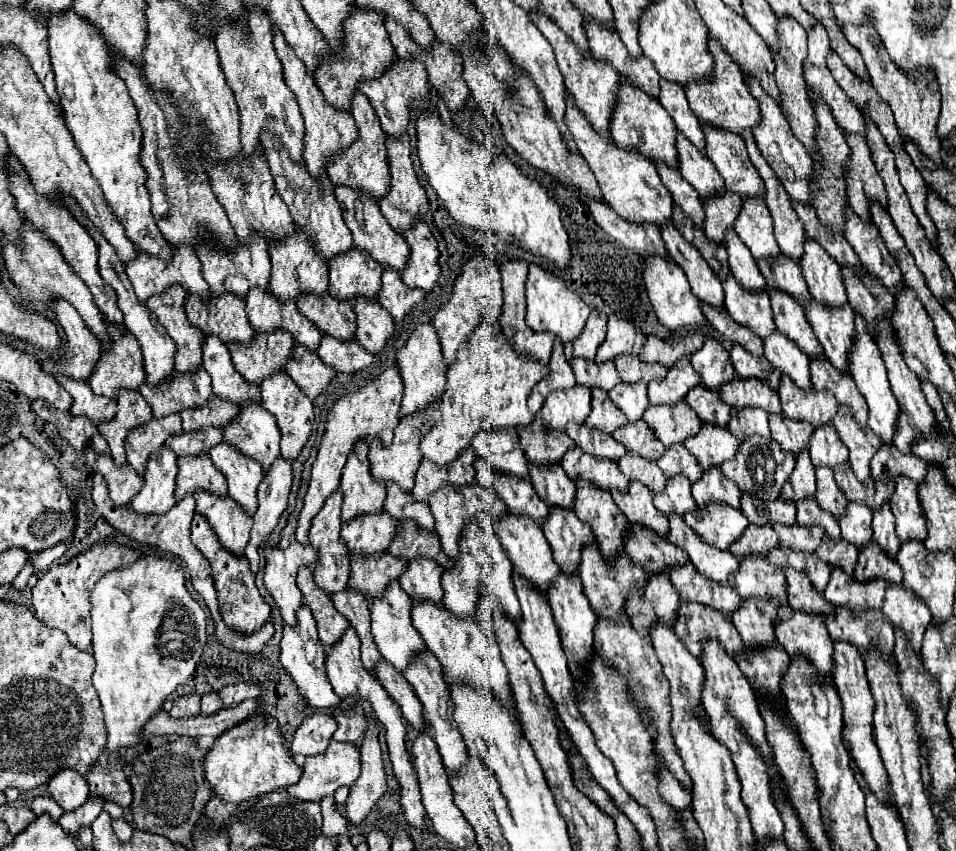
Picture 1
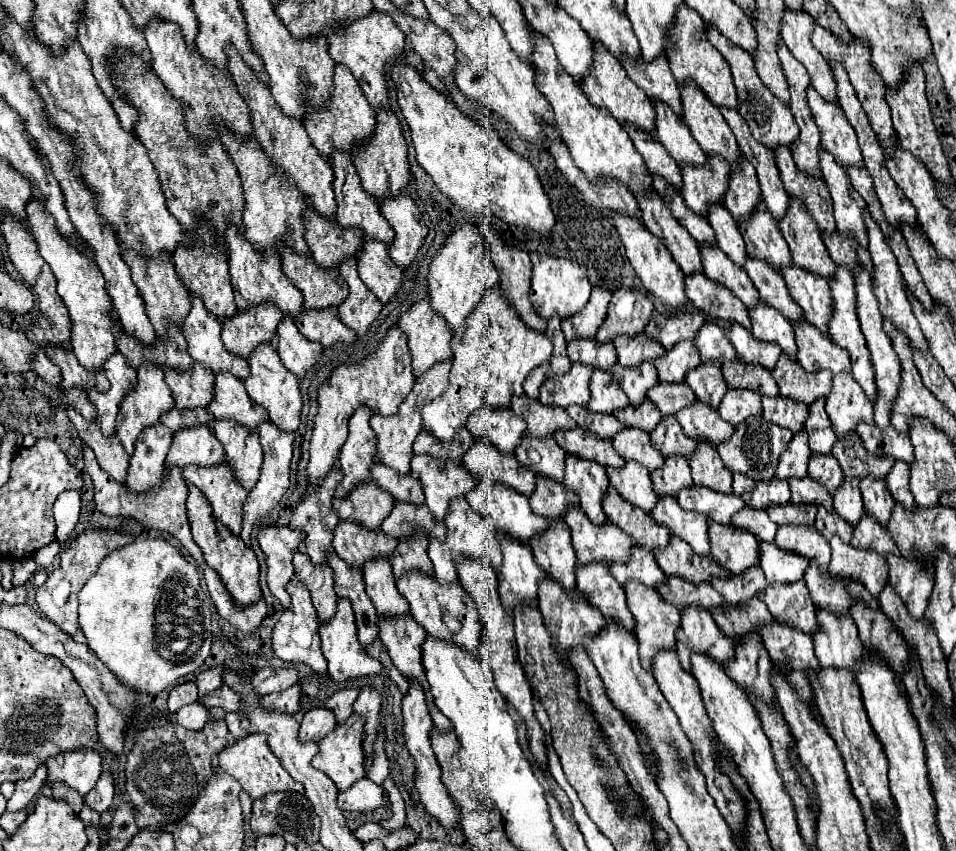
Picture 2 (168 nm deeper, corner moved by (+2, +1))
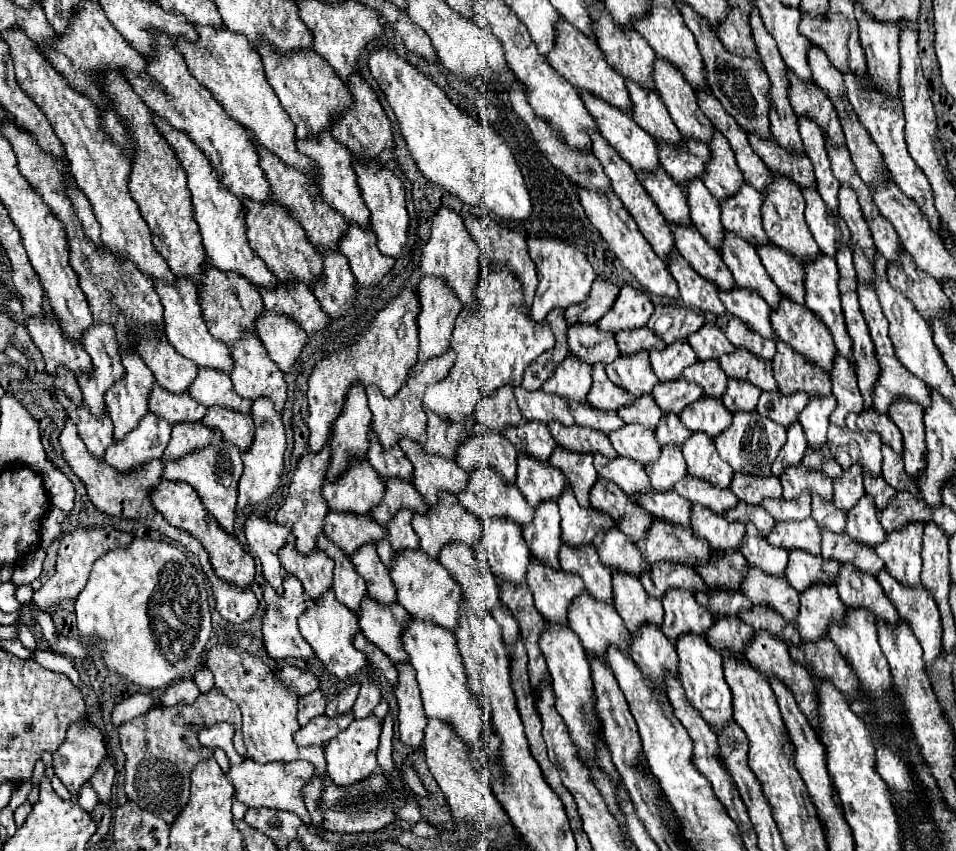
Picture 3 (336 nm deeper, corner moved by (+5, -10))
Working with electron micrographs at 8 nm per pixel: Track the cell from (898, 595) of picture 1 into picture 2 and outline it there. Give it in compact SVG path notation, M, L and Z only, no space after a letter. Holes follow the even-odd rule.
M902 555L888 557L888 565L892 589L902 599L908 613L920 621L934 585L932 573L926 573L924 565L918 565L916 559L904 559Z

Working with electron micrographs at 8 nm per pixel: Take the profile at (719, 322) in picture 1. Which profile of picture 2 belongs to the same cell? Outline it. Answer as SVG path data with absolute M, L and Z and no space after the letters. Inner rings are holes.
M694 273L686 277L686 295L692 305L710 317L728 323L740 323L742 327L750 329L748 309L742 305L738 297L734 297L726 287L710 281L704 273Z

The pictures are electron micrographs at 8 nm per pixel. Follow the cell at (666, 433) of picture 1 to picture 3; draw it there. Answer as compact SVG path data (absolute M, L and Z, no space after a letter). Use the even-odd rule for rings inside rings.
M673 380L669 384L659 382L651 394L665 414L669 414L669 412L679 414L685 406L689 406L691 402L695 402L703 396L701 388L697 388L695 384L689 384L687 380Z

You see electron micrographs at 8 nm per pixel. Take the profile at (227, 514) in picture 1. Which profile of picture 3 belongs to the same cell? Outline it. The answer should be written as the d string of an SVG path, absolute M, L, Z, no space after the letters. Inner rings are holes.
M221 440L221 444L217 444L217 448L203 448L201 452L191 452L189 456L181 456L181 460L165 460L161 458L165 464L165 472L163 478L167 480L183 480L187 484L191 484L197 494L203 500L203 506L217 518L217 522L221 524L221 528L229 534L233 534L233 522L235 522L235 506L237 506L237 482L241 478L243 472L243 462L241 462L241 450L233 448L233 444L229 444L227 440Z

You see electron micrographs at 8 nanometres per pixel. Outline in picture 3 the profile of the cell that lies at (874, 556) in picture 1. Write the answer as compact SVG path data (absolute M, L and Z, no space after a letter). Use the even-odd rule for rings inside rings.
M863 496L859 504L855 504L847 512L845 532L853 540L861 544L869 544L869 546L881 544L885 540L885 530L881 528L877 520L877 508L873 508L873 500L869 500L869 496Z

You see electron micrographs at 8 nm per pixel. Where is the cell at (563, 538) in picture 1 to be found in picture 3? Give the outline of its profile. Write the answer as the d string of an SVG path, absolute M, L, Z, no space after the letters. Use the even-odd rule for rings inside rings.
M525 452L517 456L517 488L527 498L529 506L537 506L545 500L557 500L561 490L565 488L565 476L559 468L551 464L537 464L537 460L529 460Z

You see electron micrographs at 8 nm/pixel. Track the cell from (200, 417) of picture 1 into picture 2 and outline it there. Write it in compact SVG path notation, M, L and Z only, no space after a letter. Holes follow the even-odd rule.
M194 363L194 369L188 373L176 373L164 369L166 383L172 389L176 409L206 409L214 397L214 375L200 363Z

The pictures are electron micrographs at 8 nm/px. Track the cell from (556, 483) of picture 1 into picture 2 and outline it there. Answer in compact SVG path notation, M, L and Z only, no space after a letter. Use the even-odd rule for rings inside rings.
M524 435L514 455L522 467L532 469L536 475L554 479L558 483L564 481L566 453L556 445L554 437L534 439L530 435Z

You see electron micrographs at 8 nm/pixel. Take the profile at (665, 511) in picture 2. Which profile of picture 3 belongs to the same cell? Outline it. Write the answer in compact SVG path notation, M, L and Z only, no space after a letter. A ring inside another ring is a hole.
M645 492L645 496L637 496L637 504L643 506L649 514L655 518L661 518L665 522L685 526L689 528L689 516L691 516L691 504L685 504L677 492Z

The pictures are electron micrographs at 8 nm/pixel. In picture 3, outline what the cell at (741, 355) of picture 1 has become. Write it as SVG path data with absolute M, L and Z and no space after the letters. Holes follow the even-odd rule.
M731 316L725 334L735 348L745 348L765 360L771 360L775 356L775 340L765 340L763 336L757 336L757 332L751 332L751 328L745 328L745 324L737 320L737 316Z

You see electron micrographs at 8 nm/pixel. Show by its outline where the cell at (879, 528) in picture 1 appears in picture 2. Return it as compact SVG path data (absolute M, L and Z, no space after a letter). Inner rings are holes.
M866 477L860 481L862 497L864 497L864 509L868 515L872 515L882 527L888 527L888 517L894 509L894 499L888 493L886 481L876 481L872 477Z

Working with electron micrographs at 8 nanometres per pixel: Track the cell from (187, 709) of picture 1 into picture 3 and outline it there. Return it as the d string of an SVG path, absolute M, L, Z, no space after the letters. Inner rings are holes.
M181 680L173 682L169 688L161 692L161 702L165 706L177 706L177 704L193 704L193 700L199 696L199 688L193 680Z

